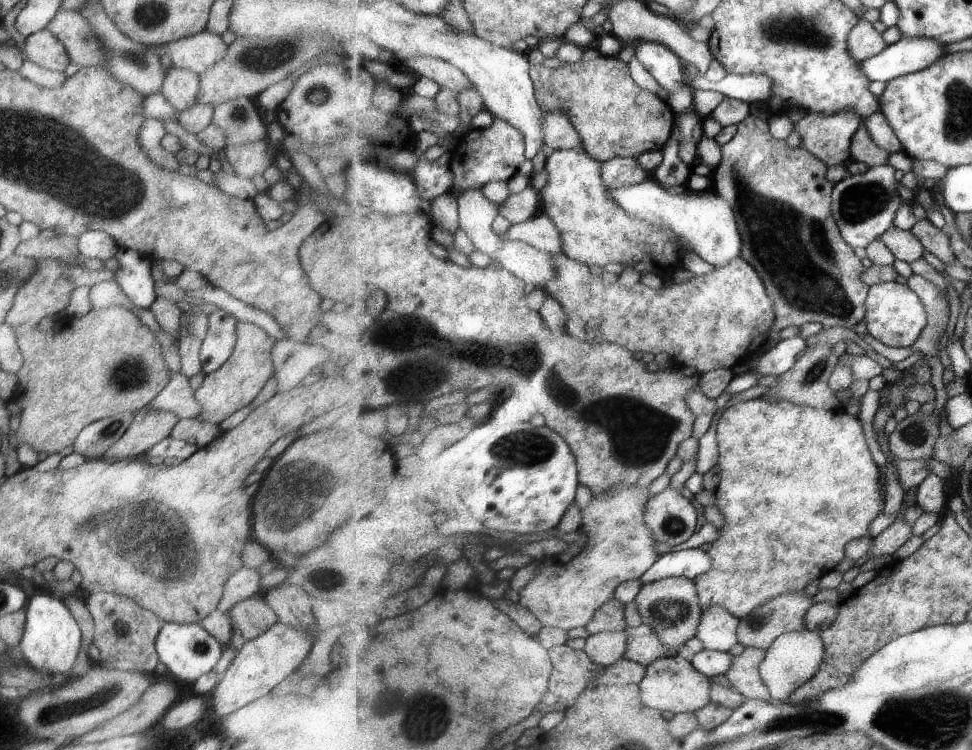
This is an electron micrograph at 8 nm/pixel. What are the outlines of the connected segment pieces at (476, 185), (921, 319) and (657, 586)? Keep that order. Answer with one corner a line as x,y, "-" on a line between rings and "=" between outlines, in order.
497,117
493,126
472,129
461,136
460,147
456,148
450,168
454,174
452,193
456,196
469,191
484,189
497,181
509,181
519,173
520,166
526,162
526,136
515,125
=
891,281
875,285
868,300
868,315
865,322
869,333
888,347
912,347
929,324
928,312
920,296
907,284
=
672,576
664,578
664,580
658,580
658,582
650,582
650,584
643,585
642,592
638,595
636,602
640,604
640,612
644,616
644,623
656,628
662,642
672,650
672,654
668,654
668,656
678,656
682,646
690,638
698,637
700,624
703,622
703,601
700,600
699,585
696,584
695,580
688,577

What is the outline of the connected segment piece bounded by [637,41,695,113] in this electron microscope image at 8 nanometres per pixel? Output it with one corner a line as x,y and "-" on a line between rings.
655,41
644,42
638,48
637,58
659,83
672,92
668,104
676,113
694,109
692,83
686,76
685,61
668,46

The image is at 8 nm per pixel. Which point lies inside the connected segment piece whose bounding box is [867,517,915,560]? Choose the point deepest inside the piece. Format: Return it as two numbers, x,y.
887,544

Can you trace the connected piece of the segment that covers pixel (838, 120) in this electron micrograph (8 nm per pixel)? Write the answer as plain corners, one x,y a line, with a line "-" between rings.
810,113
797,123
795,131
802,138
801,148
822,160
830,168
848,165
854,160
852,149
854,138
863,125
863,118
853,113
839,113
834,116

